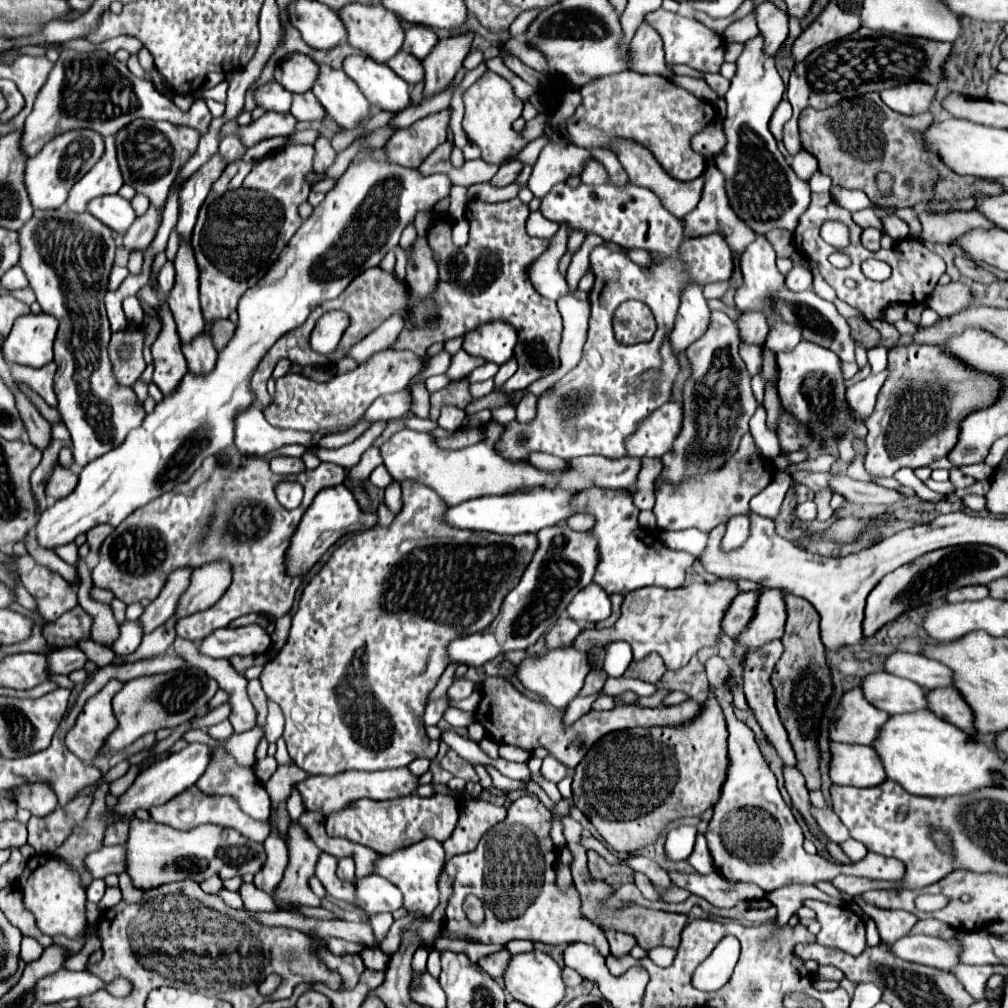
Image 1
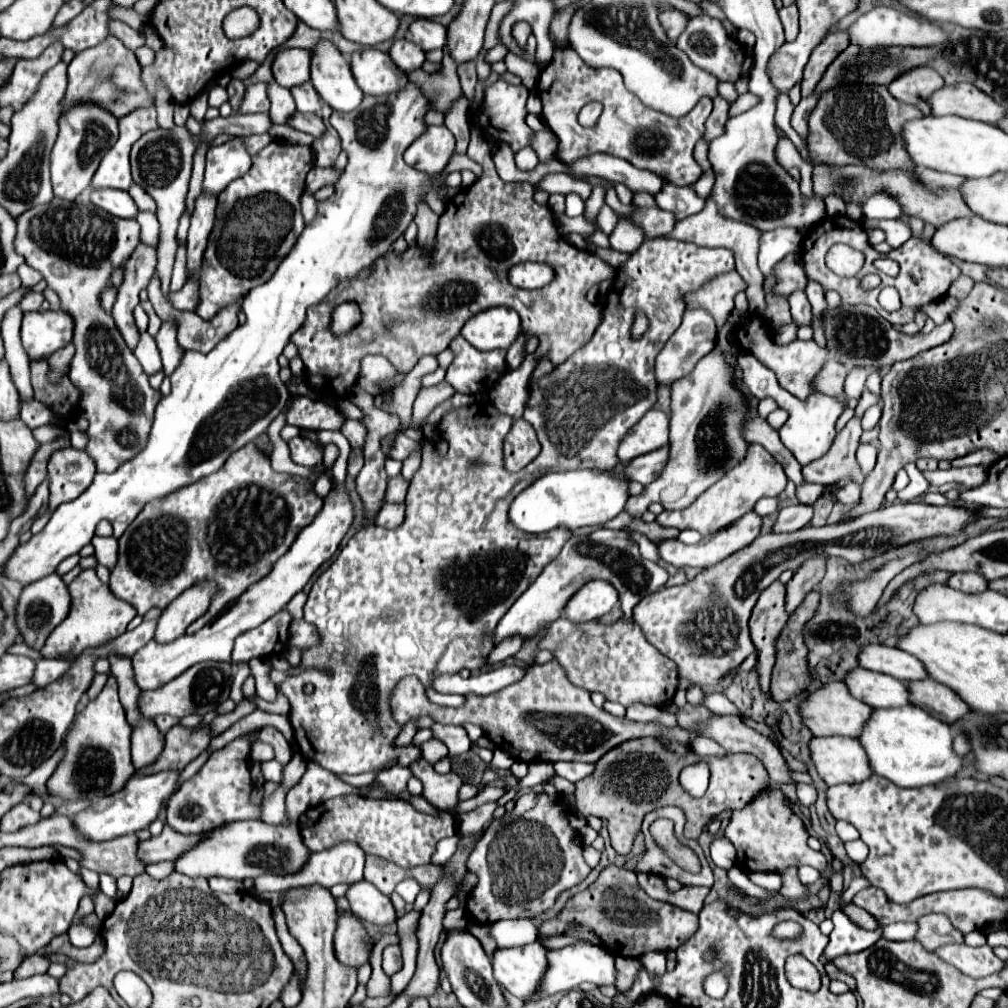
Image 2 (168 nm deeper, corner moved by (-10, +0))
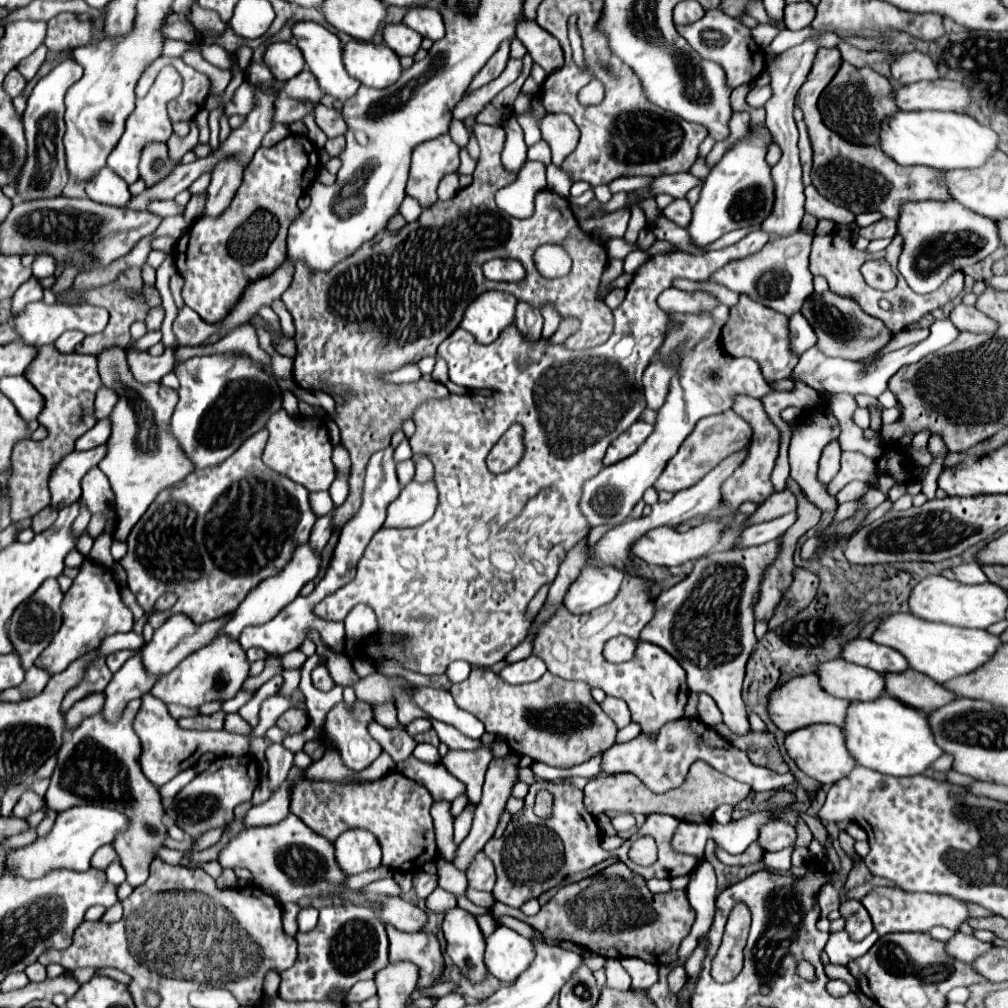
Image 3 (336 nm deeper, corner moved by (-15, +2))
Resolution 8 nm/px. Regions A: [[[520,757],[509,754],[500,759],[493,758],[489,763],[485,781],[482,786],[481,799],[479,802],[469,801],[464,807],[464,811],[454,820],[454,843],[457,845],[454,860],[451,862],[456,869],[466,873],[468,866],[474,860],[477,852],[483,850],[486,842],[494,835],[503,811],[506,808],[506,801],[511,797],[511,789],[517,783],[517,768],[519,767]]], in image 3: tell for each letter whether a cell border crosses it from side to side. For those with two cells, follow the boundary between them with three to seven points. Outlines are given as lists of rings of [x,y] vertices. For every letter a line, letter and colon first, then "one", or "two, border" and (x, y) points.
A: two, border (477, 802), (469, 831), (459, 845)

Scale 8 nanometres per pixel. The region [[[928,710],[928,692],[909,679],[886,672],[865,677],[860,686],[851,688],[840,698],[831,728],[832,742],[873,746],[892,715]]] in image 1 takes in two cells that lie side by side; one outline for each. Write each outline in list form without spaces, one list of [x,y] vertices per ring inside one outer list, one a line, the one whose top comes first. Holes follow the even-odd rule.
[[[886,672],[865,677],[861,689],[872,705],[889,715],[928,710],[928,692],[909,679]]]
[[[861,686],[851,688],[840,698],[840,704],[836,707],[835,720],[831,728],[832,742],[859,744],[865,746],[873,746],[880,738],[884,730],[885,723],[891,718],[889,713],[877,709],[876,706],[869,702],[864,695]]]

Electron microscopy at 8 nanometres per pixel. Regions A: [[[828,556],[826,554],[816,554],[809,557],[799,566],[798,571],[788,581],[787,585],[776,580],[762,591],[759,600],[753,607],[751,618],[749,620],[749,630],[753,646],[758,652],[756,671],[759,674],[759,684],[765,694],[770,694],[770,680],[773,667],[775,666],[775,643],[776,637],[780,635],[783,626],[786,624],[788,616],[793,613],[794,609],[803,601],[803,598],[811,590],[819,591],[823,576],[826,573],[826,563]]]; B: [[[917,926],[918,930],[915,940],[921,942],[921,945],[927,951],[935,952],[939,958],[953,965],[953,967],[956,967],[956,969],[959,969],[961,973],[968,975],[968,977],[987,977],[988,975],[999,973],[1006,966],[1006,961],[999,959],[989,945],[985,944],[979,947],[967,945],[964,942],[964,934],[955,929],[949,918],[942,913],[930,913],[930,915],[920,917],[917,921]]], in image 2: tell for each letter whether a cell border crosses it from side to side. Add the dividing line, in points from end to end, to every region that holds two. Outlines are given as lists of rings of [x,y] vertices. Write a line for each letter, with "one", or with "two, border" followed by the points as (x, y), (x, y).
A: two, border (786, 585), (785, 609), (789, 613)
B: two, border (964, 942), (946, 944), (933, 951)

